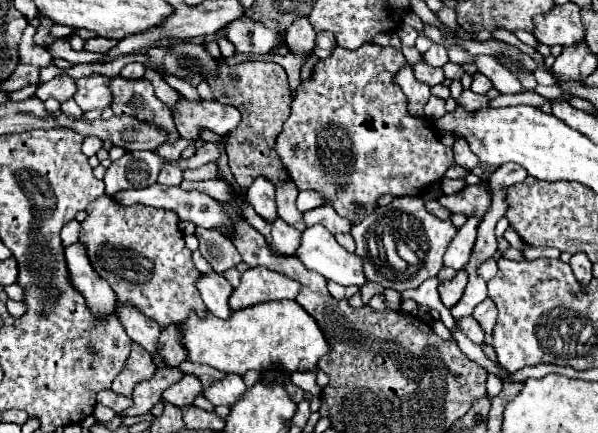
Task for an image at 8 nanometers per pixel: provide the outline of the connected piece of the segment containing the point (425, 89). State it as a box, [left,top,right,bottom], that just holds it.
[397,66,431,118]

